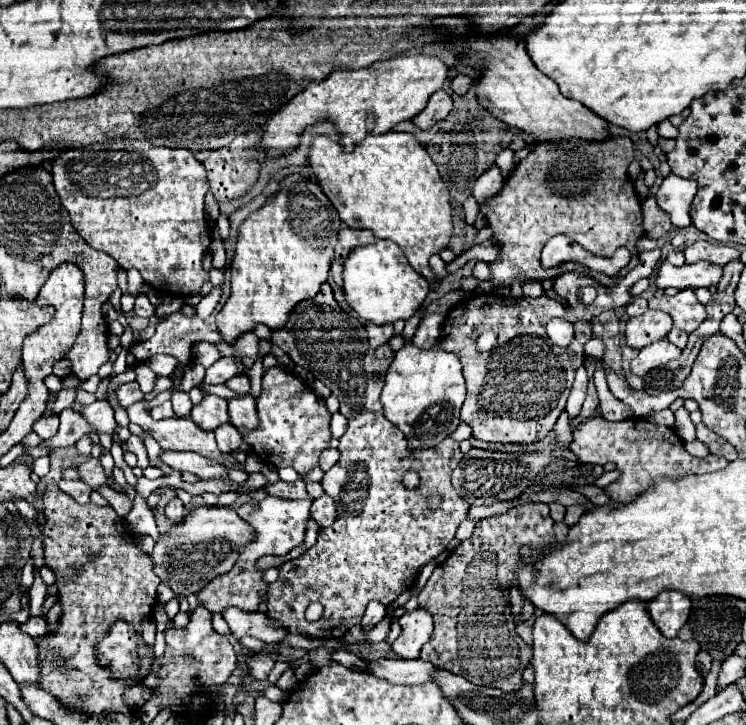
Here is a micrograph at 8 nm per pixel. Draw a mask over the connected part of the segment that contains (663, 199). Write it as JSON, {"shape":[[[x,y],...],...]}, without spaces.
{"shape":[[[670,174],[668,178],[662,180],[658,192],[656,192],[656,202],[660,210],[664,210],[670,216],[672,226],[676,228],[686,228],[692,224],[690,220],[690,202],[696,194],[696,182],[678,178]]]}

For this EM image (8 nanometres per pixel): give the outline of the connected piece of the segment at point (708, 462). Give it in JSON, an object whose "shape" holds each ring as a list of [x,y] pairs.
{"shape":[[[599,416],[599,419],[582,422],[574,430],[572,452],[582,464],[606,464],[606,462],[616,464],[620,476],[618,480],[614,480],[604,488],[606,496],[612,498],[614,502],[626,502],[638,496],[640,492],[648,490],[658,476],[680,478],[686,474],[704,474],[728,466],[728,460],[724,456],[708,456],[704,460],[690,456],[684,448],[684,442],[674,432],[674,428],[658,426],[644,418],[610,422]]]}

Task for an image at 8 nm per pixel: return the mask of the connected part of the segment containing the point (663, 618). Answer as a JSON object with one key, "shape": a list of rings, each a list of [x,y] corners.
{"shape":[[[666,590],[648,604],[648,614],[666,638],[674,638],[690,616],[690,598],[674,590]]]}

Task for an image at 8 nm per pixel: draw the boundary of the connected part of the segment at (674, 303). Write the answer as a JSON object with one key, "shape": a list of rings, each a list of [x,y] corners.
{"shape":[[[680,290],[676,296],[652,298],[648,306],[670,314],[674,320],[674,327],[688,334],[692,334],[707,318],[705,306],[698,302],[692,290]]]}

